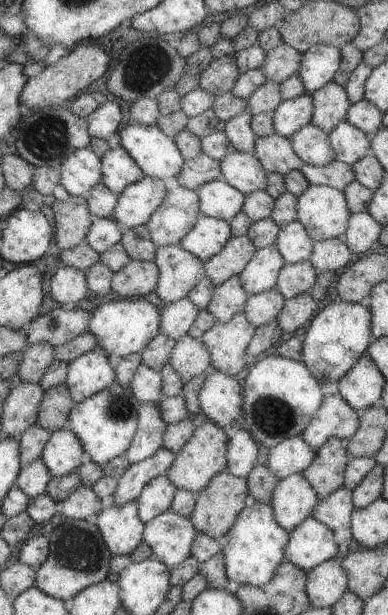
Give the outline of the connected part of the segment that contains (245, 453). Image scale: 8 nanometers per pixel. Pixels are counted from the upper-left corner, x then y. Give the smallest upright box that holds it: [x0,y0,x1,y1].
[224,430,258,478]

